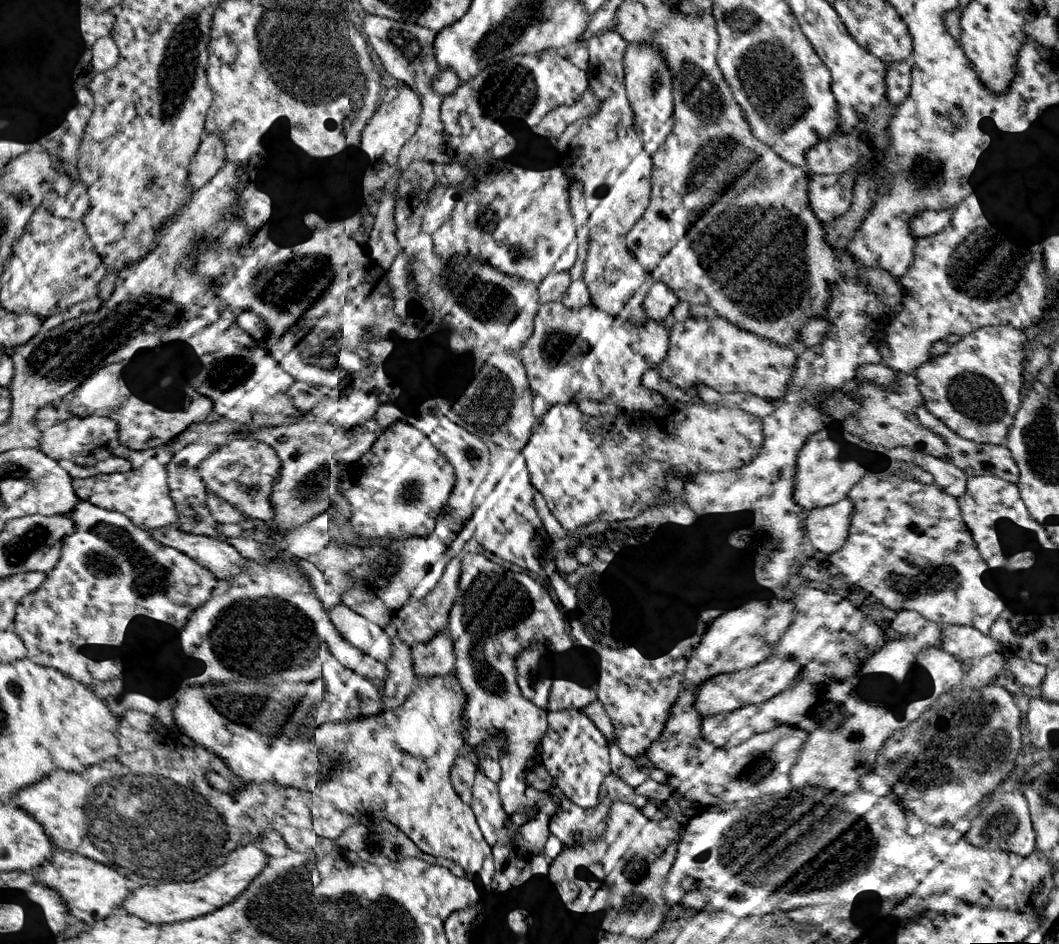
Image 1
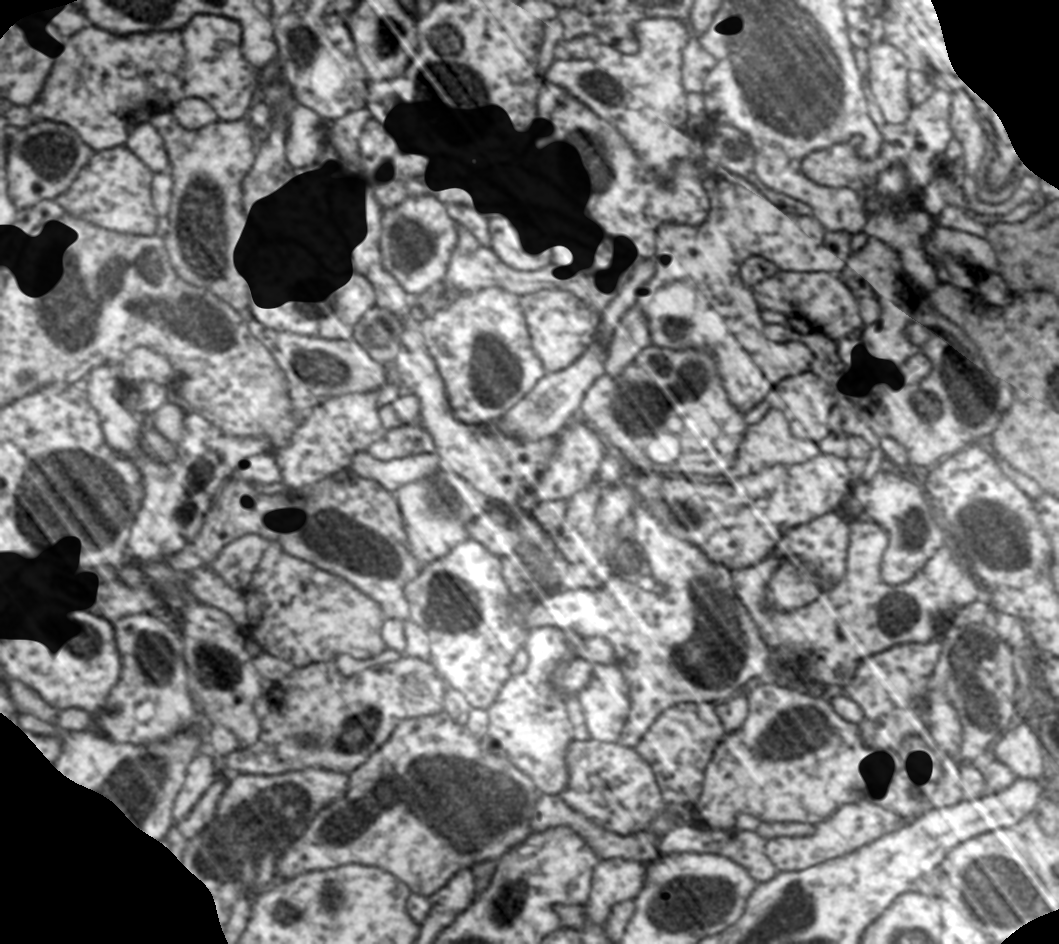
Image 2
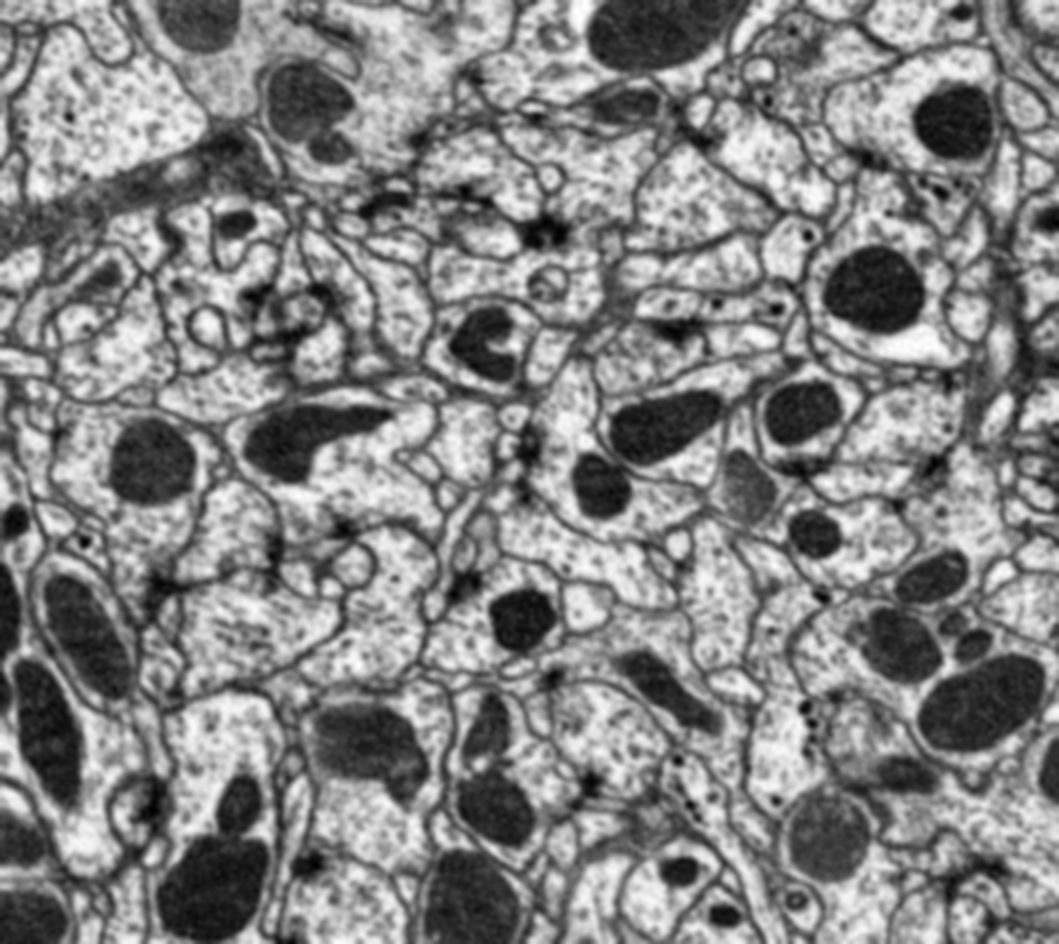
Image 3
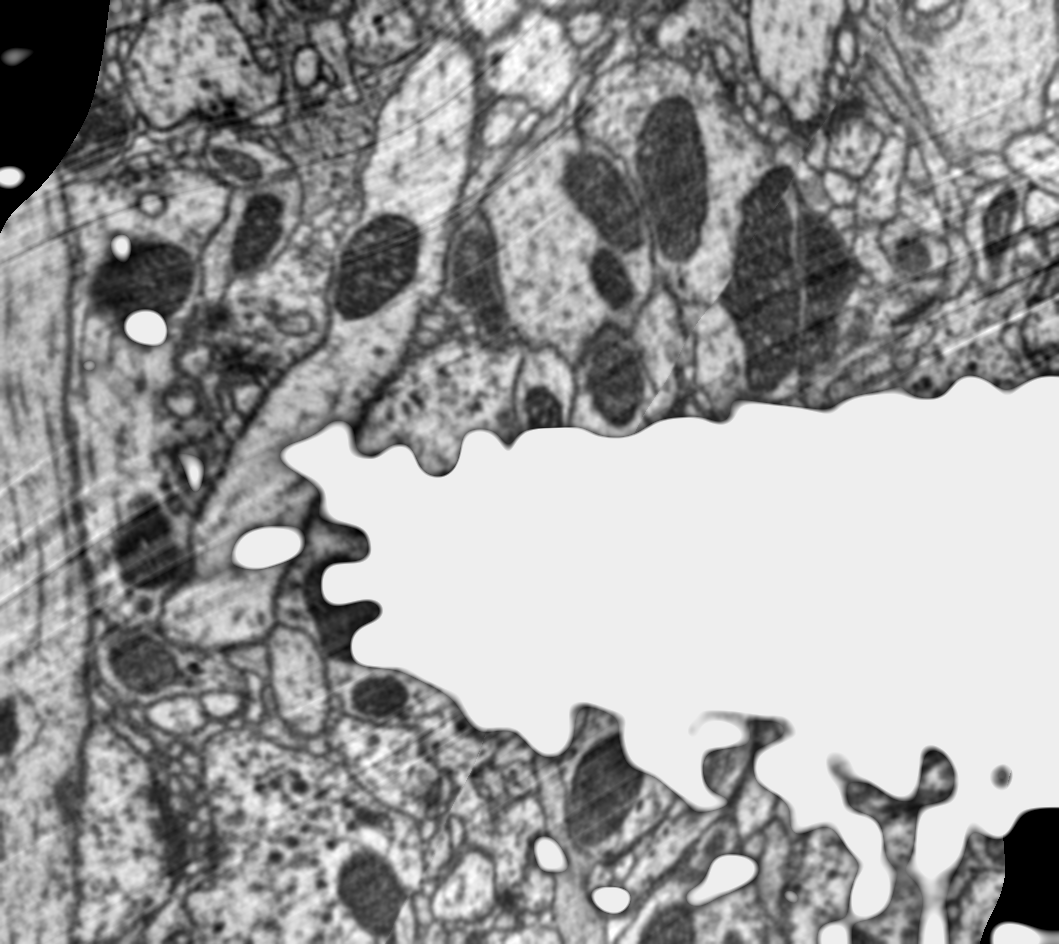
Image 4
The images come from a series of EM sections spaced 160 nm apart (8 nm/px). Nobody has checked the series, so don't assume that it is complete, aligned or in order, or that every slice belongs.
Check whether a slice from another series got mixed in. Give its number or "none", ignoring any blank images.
4

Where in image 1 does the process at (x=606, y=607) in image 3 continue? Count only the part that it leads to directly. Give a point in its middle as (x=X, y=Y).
(x=493, y=399)

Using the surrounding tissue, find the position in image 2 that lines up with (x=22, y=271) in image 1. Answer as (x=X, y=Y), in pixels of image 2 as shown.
(x=106, y=169)

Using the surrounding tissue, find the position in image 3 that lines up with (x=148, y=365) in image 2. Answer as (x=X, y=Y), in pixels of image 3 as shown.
(x=876, y=692)

